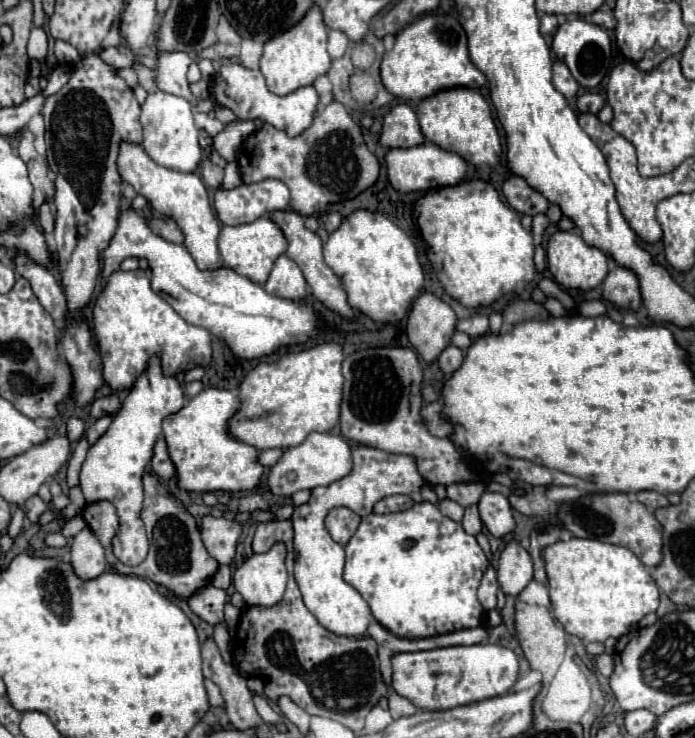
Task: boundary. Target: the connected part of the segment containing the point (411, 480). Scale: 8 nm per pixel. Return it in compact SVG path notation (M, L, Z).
M365 444L351 446L353 454L353 468L343 478L329 486L321 486L311 490L311 498L307 504L299 506L293 516L293 546L295 546L295 580L303 594L305 606L313 612L313 616L333 634L361 638L367 632L371 622L371 610L361 594L343 580L343 564L345 564L345 550L343 546L335 544L327 532L325 518L329 510L345 506L349 510L357 510L357 514L371 514L371 508L377 500L393 494L407 494L415 502L431 502L437 504L437 494L433 488L427 488L427 482L417 472L417 460L413 456L403 454L389 454Z

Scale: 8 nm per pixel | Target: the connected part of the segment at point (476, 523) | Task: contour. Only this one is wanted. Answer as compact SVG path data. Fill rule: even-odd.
M469 506L465 508L465 516L463 516L463 528L467 534L471 536L477 536L481 530L483 530L483 524L481 524L481 518L479 518L479 512L477 512L477 506Z

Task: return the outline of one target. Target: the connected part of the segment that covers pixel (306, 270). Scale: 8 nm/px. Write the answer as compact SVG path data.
M275 210L275 212L269 214L269 218L281 228L283 236L287 238L287 252L285 252L285 254L287 254L291 260L295 260L295 262L299 264L299 268L301 268L301 272L303 272L307 284L309 284L311 290L313 290L313 296L315 296L319 302L323 302L327 308L339 312L341 316L351 318L351 316L353 316L353 310L351 310L351 306L347 304L347 296L345 296L345 292L343 292L343 288L341 288L341 284L339 284L339 278L337 278L337 276L333 274L333 270L323 262L321 240L319 240L319 236L317 236L315 232L311 232L311 230L305 228L303 216L297 214L297 212L293 212L293 210Z

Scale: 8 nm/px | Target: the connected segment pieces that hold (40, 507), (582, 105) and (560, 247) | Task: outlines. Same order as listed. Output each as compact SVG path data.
M31 496L27 502L25 502L25 514L27 518L35 524L39 520L39 516L47 510L47 504L39 498L39 496Z
M583 92L577 98L577 110L581 114L597 114L603 108L605 100L601 94L593 94L593 92Z
M561 232L551 234L547 242L547 268L553 274L555 282L565 290L591 290L599 286L607 274L607 256L593 246L587 246L579 232Z

